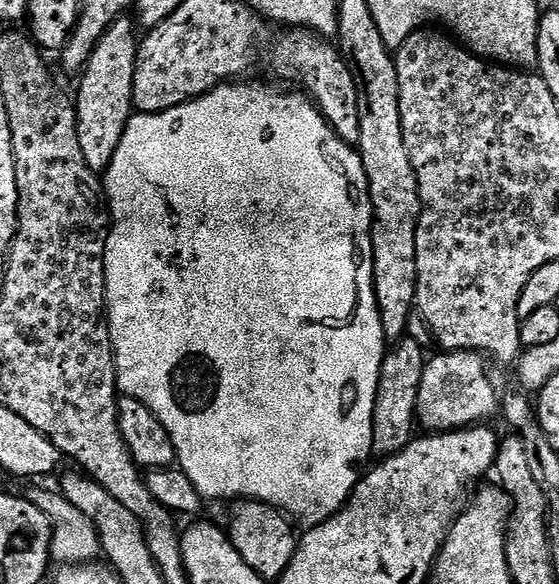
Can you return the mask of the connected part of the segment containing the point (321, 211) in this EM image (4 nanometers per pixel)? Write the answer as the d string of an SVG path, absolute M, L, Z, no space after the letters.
M241 79L241 80L238 80L238 81L237 81L237 82L236 82L236 83L226 83L226 84L223 84L223 85L216 85L216 87L215 87L215 88L213 88L213 89L212 89L212 90L211 90L211 92L209 92L209 93L204 93L204 94L203 94L203 95L202 95L202 96L201 96L201 97L197 97L197 98L196 98L196 99L194 99L194 100L193 100L193 101L188 101L188 102L187 102L187 103L183 103L183 104L182 104L182 105L180 105L180 106L179 106L179 107L171 107L171 108L170 108L170 109L168 109L168 110L167 110L167 111L163 111L163 112L162 112L162 113L137 113L137 114L136 114L136 115L134 115L134 116L132 116L132 117L130 117L130 119L129 119L129 122L128 122L128 123L127 123L127 127L126 127L126 128L125 128L125 130L124 130L124 131L123 131L123 139L122 139L122 140L121 140L121 142L120 142L120 143L119 143L119 147L118 147L118 148L117 148L117 150L116 150L116 151L115 151L115 155L114 155L114 156L113 156L113 158L112 158L112 159L111 159L111 163L110 163L110 164L109 164L109 168L108 168L108 169L106 169L106 170L105 170L105 172L104 172L104 174L103 174L103 193L104 193L104 196L105 196L105 197L106 197L106 198L107 198L107 204L108 204L108 206L109 206L109 211L110 211L110 214L111 214L111 232L110 232L110 235L109 235L109 243L108 243L108 246L107 246L107 248L106 248L106 251L105 251L105 278L106 278L106 279L107 279L107 295L106 295L106 296L105 296L105 300L106 300L106 302L107 302L107 320L108 320L108 323L109 323L109 329L110 329L110 331L111 331L111 332L113 332L113 352L114 352L114 353L116 353L116 354L117 354L117 379L118 379L118 382L119 382L119 389L120 389L120 392L121 392L121 393L122 393L122 394L124 394L124 396L126 396L126 397L138 397L138 399L140 399L140 400L141 400L141 401L142 401L142 403L143 403L143 404L145 404L145 405L146 405L146 406L147 406L147 408L148 408L148 409L150 409L150 410L151 410L151 412L152 412L152 413L153 413L153 414L155 414L155 415L156 415L156 417L158 417L158 419L159 419L159 420L161 420L161 422L162 422L162 423L163 423L163 425L164 425L164 426L165 426L165 427L167 427L167 431L168 431L168 432L169 432L169 434L170 434L170 435L171 435L171 439L172 439L172 440L173 440L173 442L174 442L174 443L175 443L175 447L176 447L176 448L177 448L177 461L178 461L178 462L179 462L179 468L180 468L180 469L182 469L182 470L183 470L183 471L184 471L184 472L185 472L185 474L186 474L186 475L188 475L188 477L189 477L189 478L190 478L190 479L191 479L191 483L195 483L195 487L196 487L196 488L197 488L197 490L199 490L199 491L200 491L200 493L201 493L201 496L202 496L202 498L205 498L205 499L208 499L208 500L209 500L209 497L210 497L210 499L211 499L211 500L213 500L213 501L217 501L217 500L219 500L219 499L220 499L220 497L229 497L229 498L228 498L228 499L248 499L248 500L251 500L251 501L262 501L262 502L263 502L263 503L267 503L267 504L268 504L268 505L274 505L274 506L275 506L275 507L276 507L276 509L279 509L279 510L281 510L281 512L282 512L282 513L284 513L284 514L286 514L286 515L288 515L288 516L289 516L289 517L290 517L290 518L293 518L293 519L296 519L296 520L297 520L297 521L298 521L298 522L300 522L300 521L299 521L299 520L301 520L301 521L306 521L306 523L307 523L307 524L306 524L306 526L309 526L309 527L312 527L312 526L314 526L314 525L322 525L322 523L324 523L324 521L326 521L326 519L327 519L327 518L328 518L328 517L333 517L333 516L334 516L334 515L336 515L336 514L337 514L337 512L338 512L338 511L340 511L340 510L341 510L341 509L342 509L342 507L343 507L343 506L345 506L345 502L346 502L346 501L348 501L348 499L349 499L349 497L350 497L350 495L351 495L351 494L352 494L352 493L353 493L353 489L354 489L354 487L355 487L355 486L357 486L357 483L358 483L358 481L360 481L360 480L361 480L361 478L362 478L362 476L363 476L363 474L364 474L364 473L365 473L365 472L366 472L366 469L367 469L367 466L368 466L368 465L369 465L369 464L370 464L370 461L369 461L369 457L370 457L370 458L372 458L372 457L373 457L373 456L374 456L374 451L373 451L373 426L374 426L374 424L375 424L375 414L376 414L376 412L377 412L377 388L378 388L378 387L379 387L379 375L380 375L380 374L381 374L381 364L382 364L382 363L383 363L383 359L384 359L384 358L385 358L385 354L386 354L386 352L387 352L387 342L386 342L386 340L385 340L385 331L384 331L384 329L383 329L383 323L382 323L382 322L381 322L381 308L380 308L380 306L378 306L378 305L377 305L377 291L376 291L376 289L375 289L375 287L374 287L374 286L373 286L373 204L372 204L372 203L371 203L371 199L370 199L370 198L369 198L369 184L368 184L368 183L367 183L367 175L366 175L366 174L365 174L365 168L364 168L364 167L363 167L363 163L362 163L362 162L361 162L361 154L360 154L360 152L358 152L358 150L357 150L357 149L356 149L356 148L354 148L354 146L353 146L353 145L352 145L352 144L350 144L350 142L348 142L348 141L345 141L345 140L344 140L344 139L343 139L343 138L341 138L341 136L340 136L340 135L339 135L339 134L337 134L337 132L336 132L336 131L335 131L335 130L333 130L333 127L332 127L332 125L330 125L330 124L329 124L329 121L328 121L328 119L327 119L327 118L326 118L326 117L325 117L325 115L324 115L324 113L322 113L322 112L321 112L321 110L320 110L320 108L318 108L318 106L317 106L317 105L316 105L316 104L314 104L314 102L313 102L313 101L312 101L312 100L310 100L310 98L309 98L309 97L308 97L308 96L306 96L306 94L305 94L305 93L304 93L304 92L301 92L301 91L293 91L293 92L297 92L297 93L284 93L284 91L283 91L283 90L281 90L281 89L276 89L276 87L275 87L275 86L273 86L273 85L260 85L260 83L259 83L259 82L257 82L257 81L249 81L249 80L250 80L250 79Z

